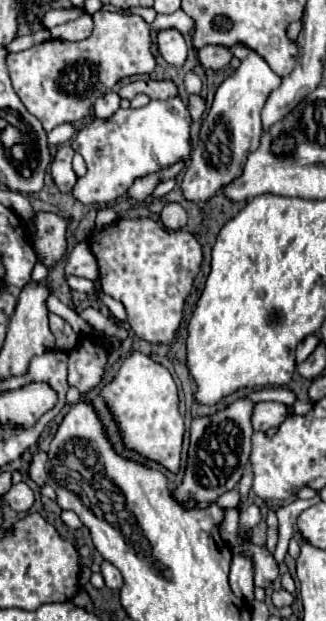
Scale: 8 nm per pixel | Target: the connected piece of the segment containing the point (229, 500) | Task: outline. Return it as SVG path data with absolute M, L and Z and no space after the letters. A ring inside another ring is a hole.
M233 488L233 490L229 490L227 494L223 494L223 496L219 496L217 498L217 504L221 506L221 508L235 508L237 504L241 502L241 494L239 494L239 490L237 488Z

